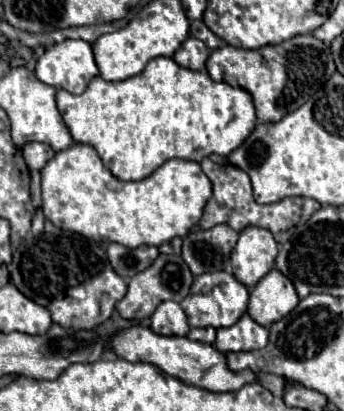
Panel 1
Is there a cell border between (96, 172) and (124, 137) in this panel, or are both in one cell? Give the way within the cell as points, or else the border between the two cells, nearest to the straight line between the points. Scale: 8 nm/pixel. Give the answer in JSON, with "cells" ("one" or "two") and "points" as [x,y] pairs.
{"cells":"two","points":[[74,142],[92,145],[99,154],[103,165],[121,181],[142,181],[161,167],[165,161],[169,161],[169,159],[186,159],[200,162]]}

